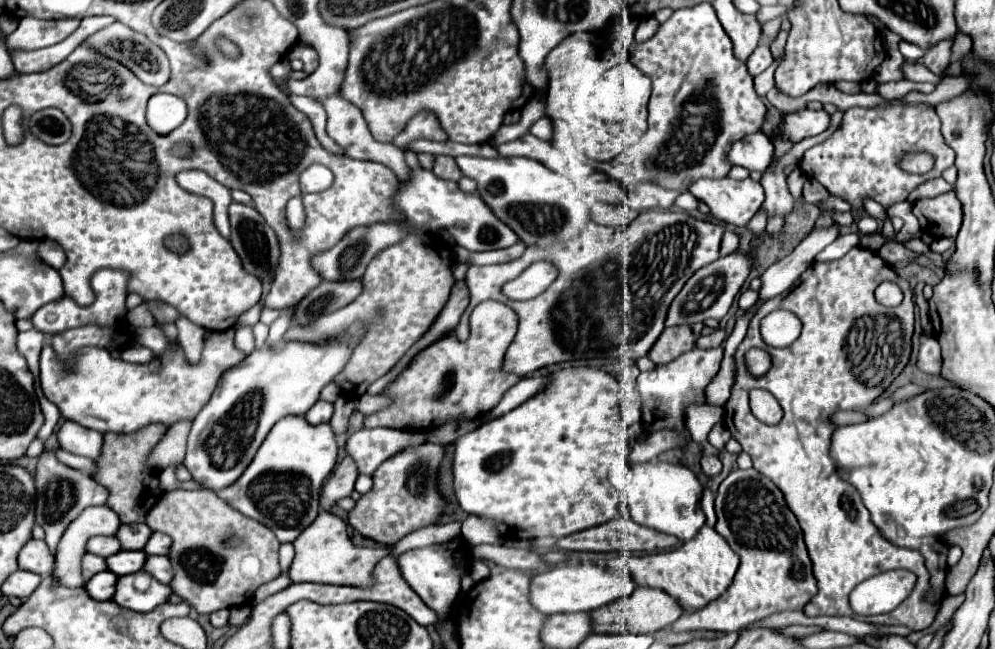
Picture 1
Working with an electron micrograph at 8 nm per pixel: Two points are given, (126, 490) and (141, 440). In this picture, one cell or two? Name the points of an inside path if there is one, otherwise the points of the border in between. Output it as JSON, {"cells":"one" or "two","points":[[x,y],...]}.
{"cells":"one","points":[[134,465]]}

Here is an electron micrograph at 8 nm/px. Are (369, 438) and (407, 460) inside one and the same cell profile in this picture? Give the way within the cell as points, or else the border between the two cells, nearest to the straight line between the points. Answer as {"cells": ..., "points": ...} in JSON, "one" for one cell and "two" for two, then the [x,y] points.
{"cells":"two","points":[[373,476],[376,469],[381,467],[382,463],[390,459],[390,457],[394,457],[394,455],[406,449],[422,446],[427,442]]}

